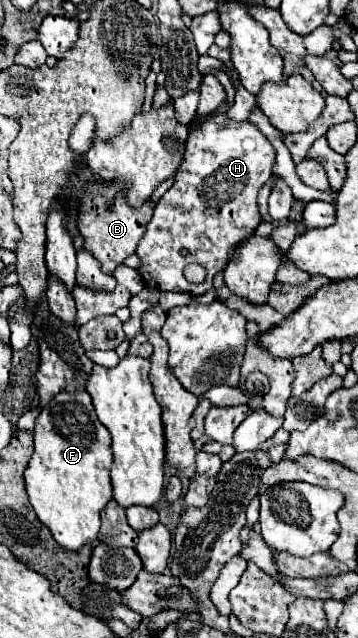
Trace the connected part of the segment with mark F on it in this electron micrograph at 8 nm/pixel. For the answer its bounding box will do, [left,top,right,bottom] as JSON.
[24,392,112,550]

